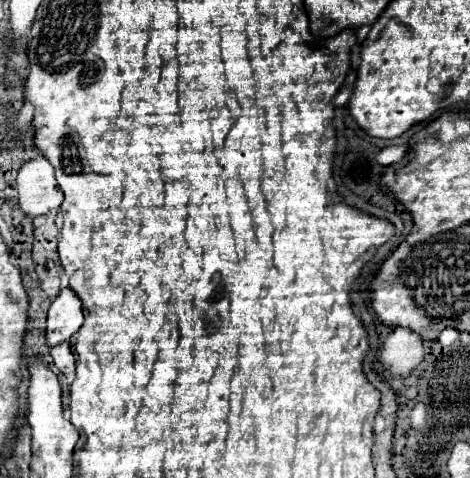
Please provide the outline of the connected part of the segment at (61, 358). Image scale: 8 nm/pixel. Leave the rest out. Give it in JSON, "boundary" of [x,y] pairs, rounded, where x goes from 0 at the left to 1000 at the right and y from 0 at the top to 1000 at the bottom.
{"boundary":[[[132,715],[128,724],[106,728],[106,745],[111,745],[115,762],[128,770],[128,778],[136,778],[136,787],[145,795],[153,795],[153,787],[157,787],[157,741],[149,732],[149,715]]]}

